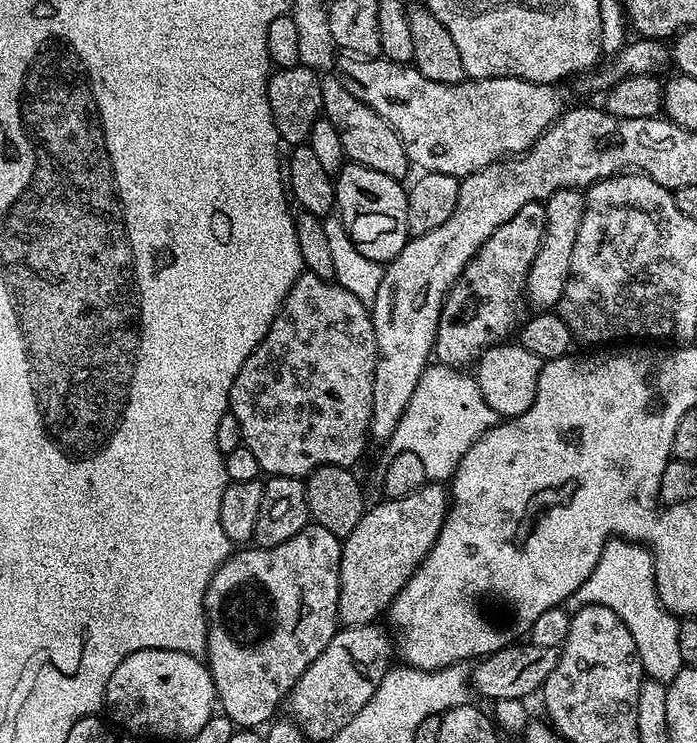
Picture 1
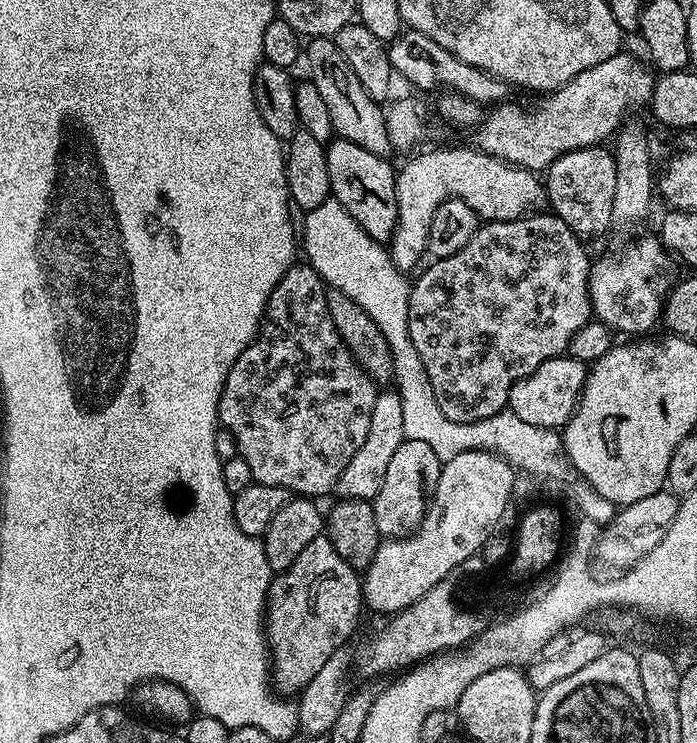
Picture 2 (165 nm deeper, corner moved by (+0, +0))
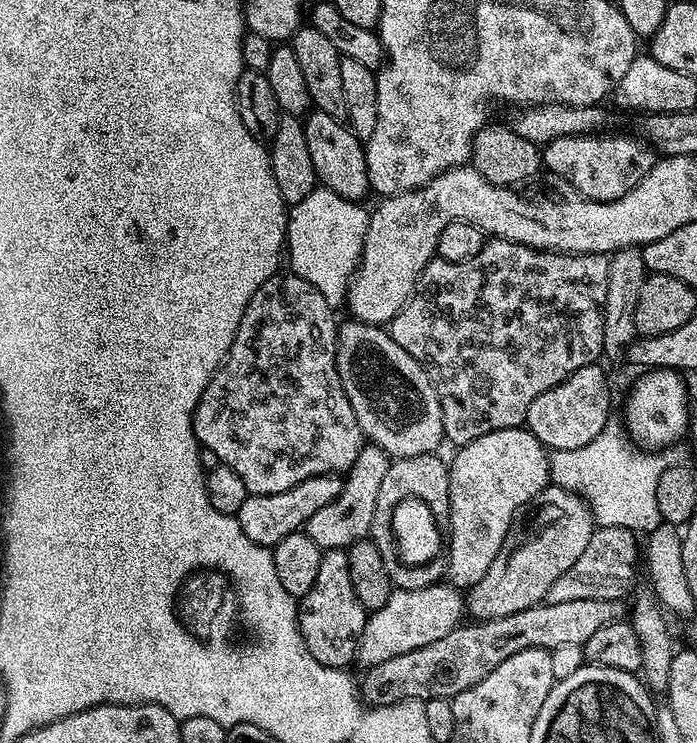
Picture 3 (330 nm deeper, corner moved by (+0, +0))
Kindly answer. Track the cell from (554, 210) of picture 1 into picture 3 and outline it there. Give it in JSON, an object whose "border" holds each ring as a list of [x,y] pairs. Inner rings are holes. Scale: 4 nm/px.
{"border":[[[593,134],[591,136],[563,136],[554,138],[549,144],[543,145],[542,164],[549,172],[557,172],[572,184],[576,193],[580,193],[591,200],[617,200],[622,198],[650,170],[655,166],[658,159],[657,153],[643,139],[635,140],[632,136],[604,136],[608,134]]]}

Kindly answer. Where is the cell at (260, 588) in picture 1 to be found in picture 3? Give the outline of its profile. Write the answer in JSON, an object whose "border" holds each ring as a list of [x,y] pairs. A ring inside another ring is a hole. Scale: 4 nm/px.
{"border":[[[329,548],[324,552],[318,578],[314,578],[314,586],[310,586],[310,594],[299,597],[296,617],[306,650],[310,650],[310,654],[318,658],[322,666],[347,669],[348,663],[351,665],[355,661],[356,647],[368,621],[368,612],[362,602],[358,602],[358,594],[354,594],[345,549]]]}

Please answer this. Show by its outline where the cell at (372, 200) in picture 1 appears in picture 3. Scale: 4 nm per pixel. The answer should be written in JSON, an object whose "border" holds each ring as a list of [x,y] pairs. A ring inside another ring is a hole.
{"border":[[[312,110],[303,117],[304,129],[306,130],[306,147],[310,149],[310,159],[314,162],[317,181],[323,187],[342,194],[347,200],[363,201],[364,195],[369,195],[368,167],[366,166],[365,145],[352,133],[352,129],[345,126],[337,117],[326,114],[319,110]]]}

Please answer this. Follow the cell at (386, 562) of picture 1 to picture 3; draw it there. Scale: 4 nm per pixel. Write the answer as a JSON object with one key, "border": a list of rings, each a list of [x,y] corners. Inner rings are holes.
{"border":[[[524,426],[482,434],[482,438],[474,438],[469,444],[459,445],[455,451],[456,457],[450,460],[448,469],[446,576],[455,587],[467,590],[478,582],[482,582],[486,570],[490,570],[490,562],[498,558],[498,550],[502,550],[502,542],[517,519],[516,511],[523,504],[531,505],[536,495],[543,488],[549,487],[548,458],[550,452]]]}

